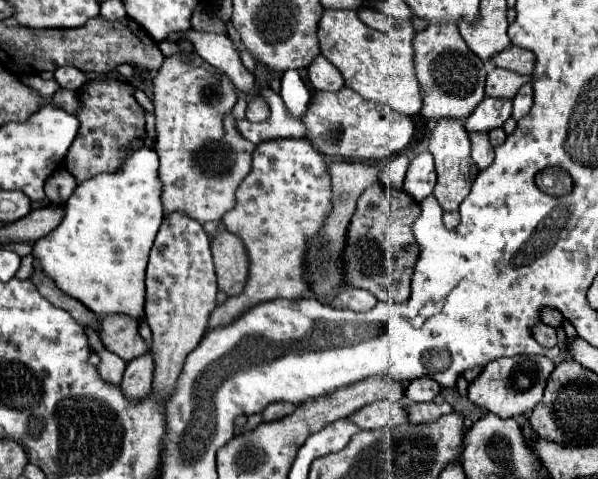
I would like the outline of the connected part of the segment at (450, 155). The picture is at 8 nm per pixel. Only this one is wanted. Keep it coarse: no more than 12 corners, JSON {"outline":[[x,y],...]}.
{"outline":[[438,122],[430,136],[434,196],[456,212],[478,168],[462,122]]}

